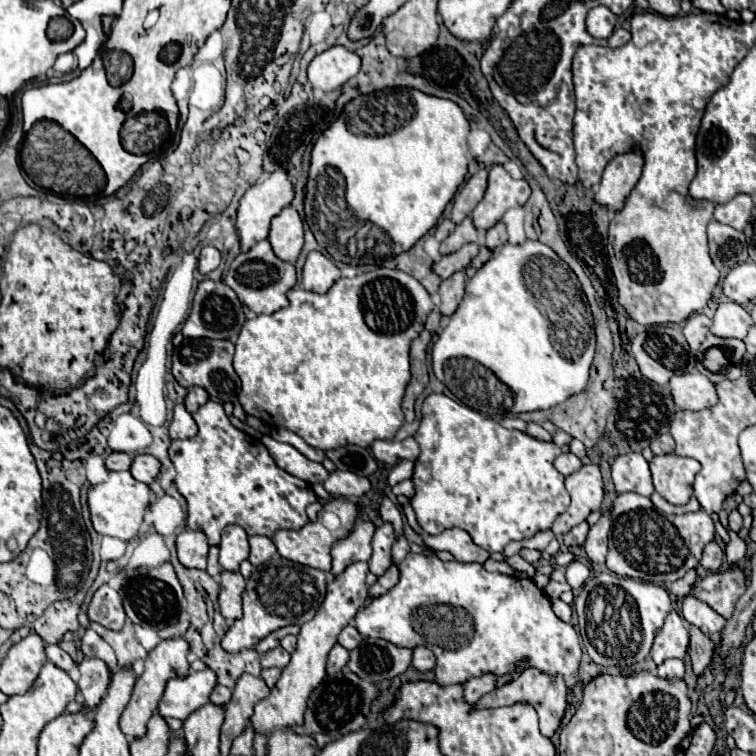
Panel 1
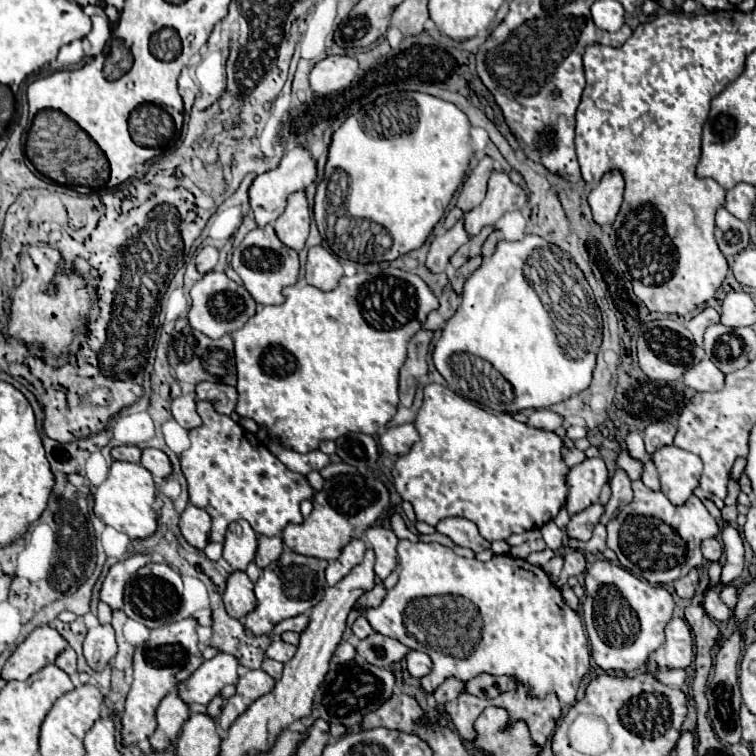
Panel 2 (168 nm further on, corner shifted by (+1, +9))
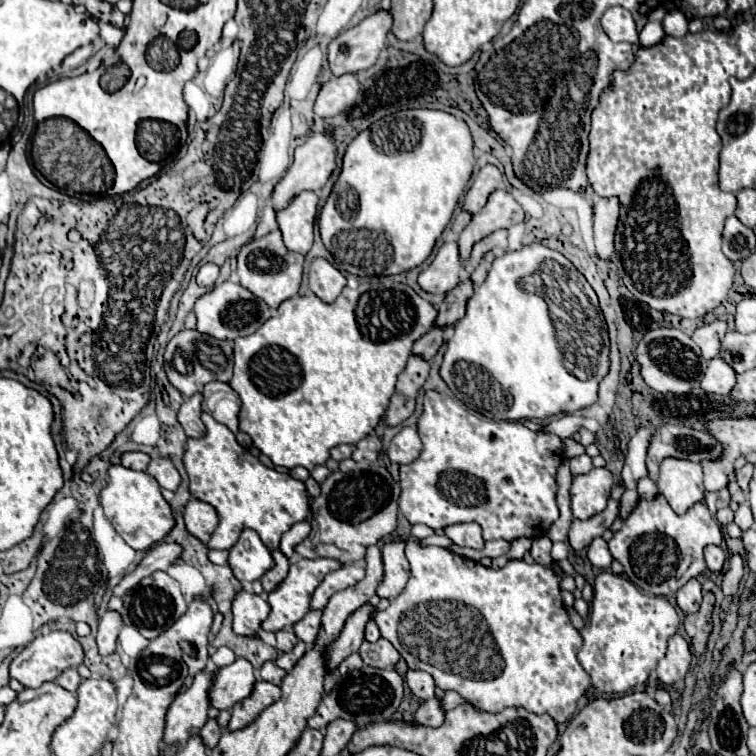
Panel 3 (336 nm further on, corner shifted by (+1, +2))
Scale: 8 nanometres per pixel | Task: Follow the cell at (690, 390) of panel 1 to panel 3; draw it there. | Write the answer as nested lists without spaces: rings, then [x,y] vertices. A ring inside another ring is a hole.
[[[713,358],[701,380],[701,388],[711,394],[729,394],[733,386],[735,386],[735,370],[723,358]]]

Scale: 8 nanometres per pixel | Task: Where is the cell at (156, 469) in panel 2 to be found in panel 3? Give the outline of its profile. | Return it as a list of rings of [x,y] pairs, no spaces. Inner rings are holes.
[[[155,456],[147,468],[147,472],[159,482],[161,488],[167,488],[167,490],[177,490],[177,486],[181,484],[181,476],[177,472],[177,468],[173,466],[171,460],[167,458],[161,458],[161,456]]]

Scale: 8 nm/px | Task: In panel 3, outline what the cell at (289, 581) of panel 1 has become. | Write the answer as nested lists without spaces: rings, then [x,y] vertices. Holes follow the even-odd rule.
[[[295,553],[289,559],[289,576],[279,584],[279,588],[277,588],[275,592],[271,592],[271,594],[267,596],[267,602],[271,604],[271,614],[269,614],[269,618],[263,622],[263,628],[265,628],[265,630],[277,632],[277,630],[283,630],[283,628],[289,628],[289,626],[297,624],[297,622],[309,612],[311,594],[313,594],[315,588],[321,584],[321,580],[323,580],[329,572],[339,570],[339,568],[343,566],[343,564],[339,564],[337,560],[331,560],[331,558],[315,558],[315,560],[309,560],[309,558],[299,557],[302,556]]]

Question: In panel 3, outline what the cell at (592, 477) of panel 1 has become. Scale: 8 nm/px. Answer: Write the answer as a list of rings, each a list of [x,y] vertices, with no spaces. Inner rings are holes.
[[[593,468],[589,474],[573,478],[571,510],[579,520],[587,520],[605,510],[611,496],[613,476],[607,468]]]

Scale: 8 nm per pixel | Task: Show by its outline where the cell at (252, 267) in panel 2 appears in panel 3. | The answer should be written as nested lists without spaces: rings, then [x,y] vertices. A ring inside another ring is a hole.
[[[275,230],[259,240],[251,240],[241,248],[237,256],[237,274],[241,278],[241,286],[265,300],[271,308],[277,308],[283,300],[289,300],[299,292],[303,276],[303,254],[287,250],[281,232]]]

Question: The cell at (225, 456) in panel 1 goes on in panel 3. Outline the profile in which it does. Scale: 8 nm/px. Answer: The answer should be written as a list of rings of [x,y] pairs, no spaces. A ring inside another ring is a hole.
[[[205,412],[201,420],[207,434],[203,438],[187,440],[183,464],[189,474],[191,494],[203,502],[209,502],[219,512],[221,522],[207,546],[215,550],[229,550],[235,546],[241,530],[251,528],[259,532],[267,548],[277,550],[281,534],[309,516],[309,494],[305,484],[289,474],[263,466],[235,440],[235,434],[211,414]]]

